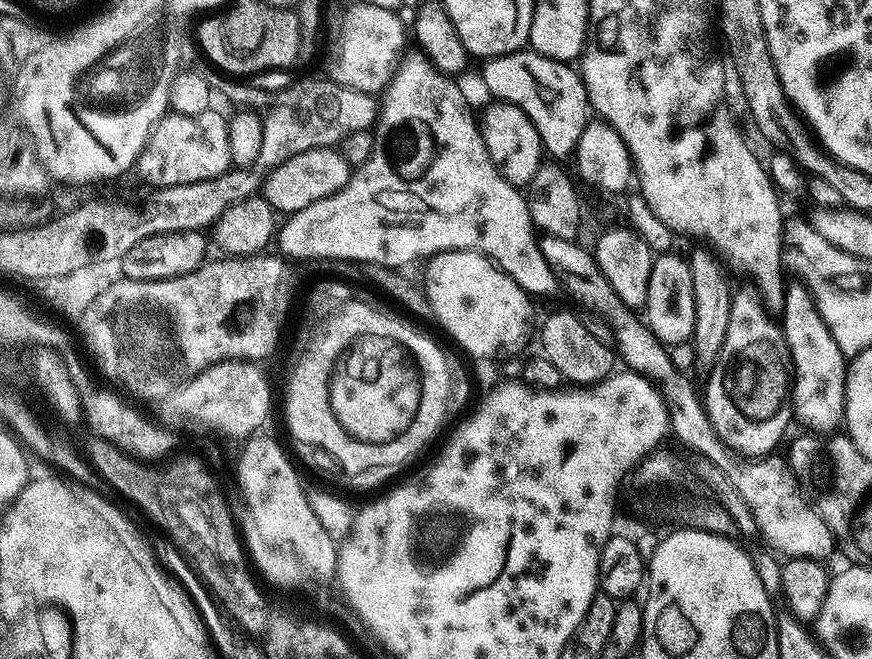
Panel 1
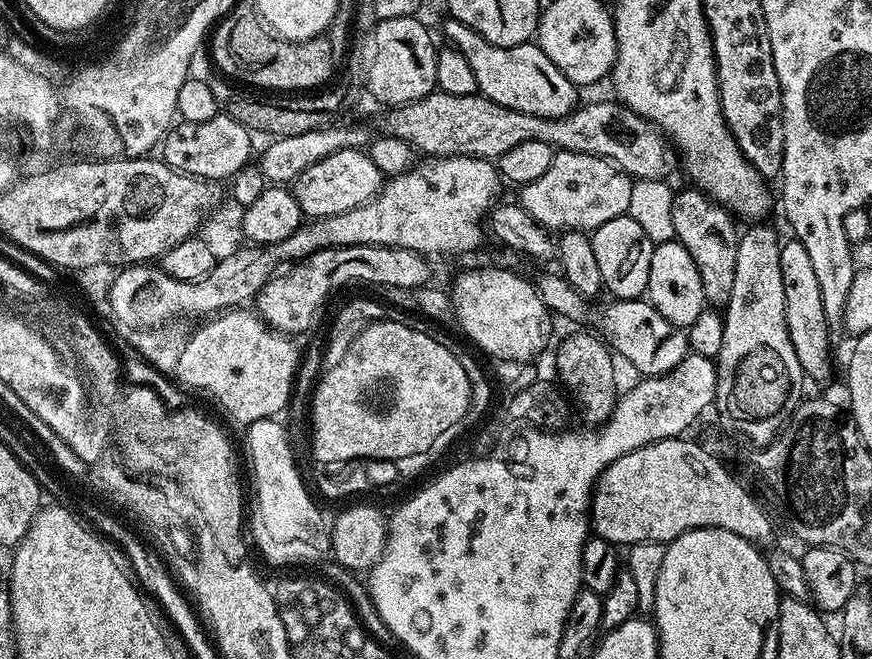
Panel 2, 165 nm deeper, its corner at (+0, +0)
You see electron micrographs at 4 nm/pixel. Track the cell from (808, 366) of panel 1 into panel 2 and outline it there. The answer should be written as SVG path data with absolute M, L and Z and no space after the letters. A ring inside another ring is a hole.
M795 238L785 239L780 245L780 265L782 286L786 290L786 324L790 330L790 342L794 342L792 352L798 354L798 362L809 381L824 380L832 372L832 340L828 337L830 325L826 316L826 306L822 304L822 289L818 286L818 277L814 274L810 254L806 254L806 246L802 246L802 242Z

